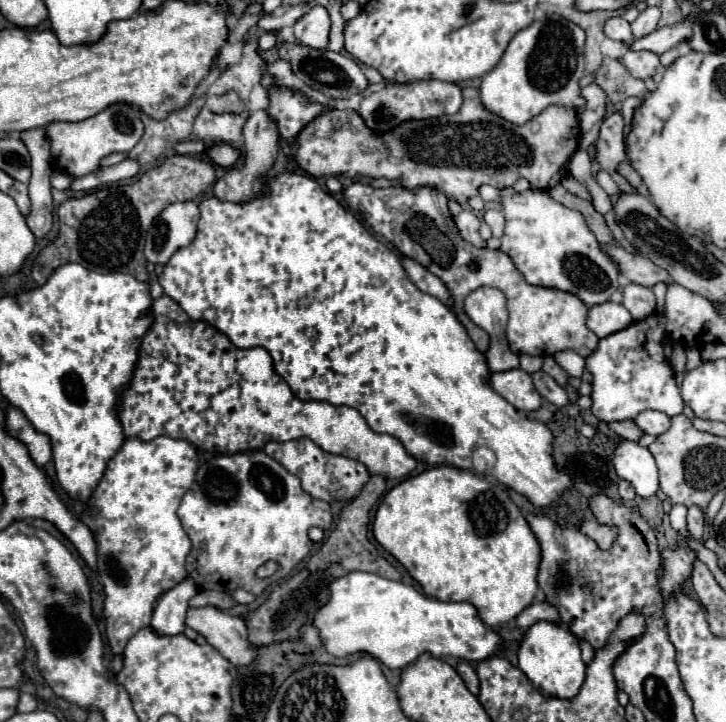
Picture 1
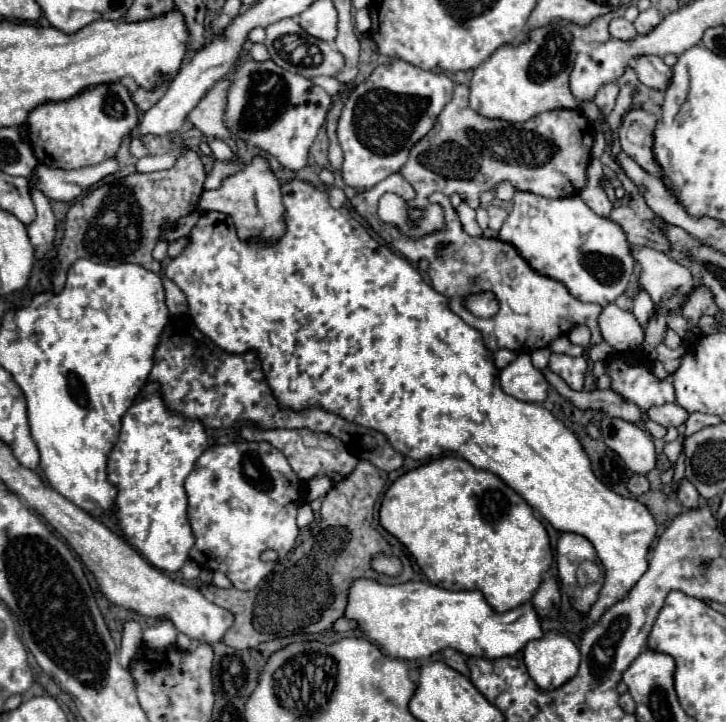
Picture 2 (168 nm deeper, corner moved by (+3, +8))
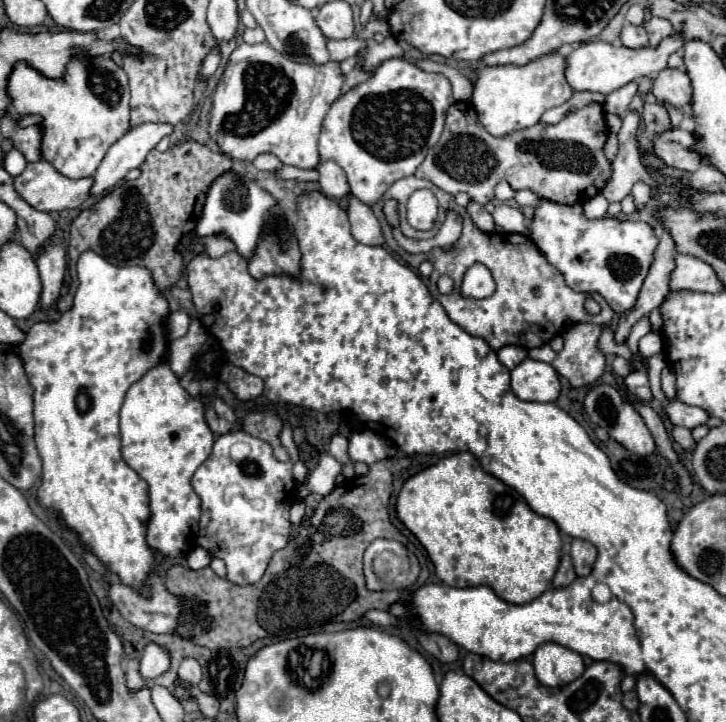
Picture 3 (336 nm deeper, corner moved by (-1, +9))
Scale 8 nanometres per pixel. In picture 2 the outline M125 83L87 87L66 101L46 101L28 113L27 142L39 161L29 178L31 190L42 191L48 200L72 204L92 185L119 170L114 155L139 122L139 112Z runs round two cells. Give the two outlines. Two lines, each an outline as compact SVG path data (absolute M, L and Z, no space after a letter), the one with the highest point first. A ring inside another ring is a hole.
M115 81L94 85L66 101L46 101L32 109L28 113L26 124L27 142L31 145L36 160L49 167L73 170L99 165L105 159L114 158L124 137L129 135L139 122L139 112L131 99L130 87L126 89L125 83L126 81Z
M105 159L99 165L80 169L57 169L39 163L29 178L29 188L38 189L51 201L64 201L72 204L81 198L101 179L119 170L116 159Z

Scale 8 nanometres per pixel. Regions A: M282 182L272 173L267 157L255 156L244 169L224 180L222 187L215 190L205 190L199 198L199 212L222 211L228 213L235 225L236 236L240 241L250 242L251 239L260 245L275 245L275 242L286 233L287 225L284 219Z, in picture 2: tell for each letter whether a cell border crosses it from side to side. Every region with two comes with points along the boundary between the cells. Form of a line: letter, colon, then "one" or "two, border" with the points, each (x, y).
A: one

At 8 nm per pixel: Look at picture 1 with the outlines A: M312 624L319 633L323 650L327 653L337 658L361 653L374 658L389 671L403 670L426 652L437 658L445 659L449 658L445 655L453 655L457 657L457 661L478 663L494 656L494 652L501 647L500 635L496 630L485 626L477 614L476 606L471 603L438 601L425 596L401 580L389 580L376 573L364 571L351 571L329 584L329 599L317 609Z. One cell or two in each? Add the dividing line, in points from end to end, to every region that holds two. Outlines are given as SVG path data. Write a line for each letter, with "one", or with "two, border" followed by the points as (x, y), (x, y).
A: one

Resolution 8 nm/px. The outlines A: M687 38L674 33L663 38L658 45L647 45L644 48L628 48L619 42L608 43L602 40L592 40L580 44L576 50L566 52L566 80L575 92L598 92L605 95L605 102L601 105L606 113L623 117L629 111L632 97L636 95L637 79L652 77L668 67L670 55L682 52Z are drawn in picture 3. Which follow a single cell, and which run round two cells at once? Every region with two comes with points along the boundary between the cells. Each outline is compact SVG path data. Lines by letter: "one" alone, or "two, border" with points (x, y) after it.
A: two, border (636, 81), (632, 80), (625, 83), (605, 95)

